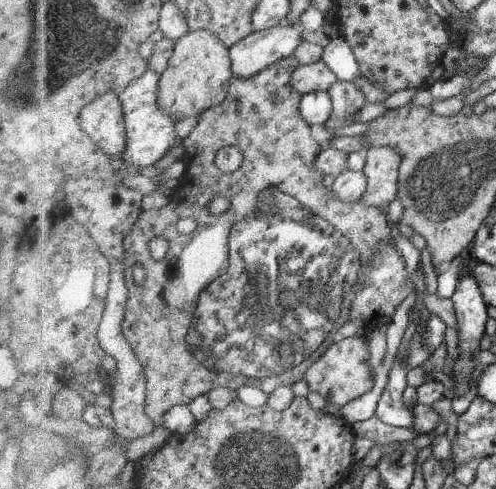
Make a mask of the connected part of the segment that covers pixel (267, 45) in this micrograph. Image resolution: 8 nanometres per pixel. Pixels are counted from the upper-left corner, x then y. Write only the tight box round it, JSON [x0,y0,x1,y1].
[231,23,301,78]

